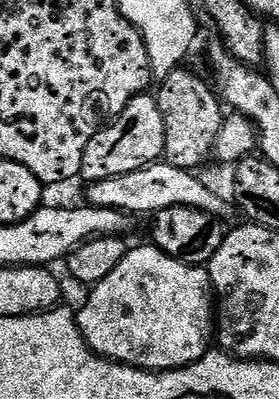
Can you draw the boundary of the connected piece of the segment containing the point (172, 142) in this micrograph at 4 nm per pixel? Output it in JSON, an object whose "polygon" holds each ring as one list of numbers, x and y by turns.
{"polygon":[[181,69,170,73,170,77,159,84,160,91,157,90,155,92,156,100,162,113,162,121,166,125,163,158,170,165,185,169,197,169,196,167,202,166,207,159,211,160,213,158,216,150,218,129,222,129,225,112,223,110,220,111,222,103,214,90,213,84,209,80,208,83,204,79,199,79,194,72]]}

